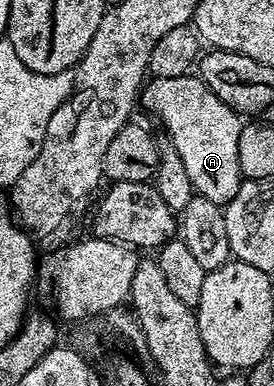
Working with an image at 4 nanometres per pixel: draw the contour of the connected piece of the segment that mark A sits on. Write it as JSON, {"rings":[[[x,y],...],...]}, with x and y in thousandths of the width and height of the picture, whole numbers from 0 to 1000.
{"rings":[[[719,194],[657,202],[558,199],[511,241],[515,267],[547,269],[577,311],[620,339],[617,370],[642,378],[712,500],[814,534],[861,513],[891,464],[876,440],[876,347],[887,303],[828,275]]]}

